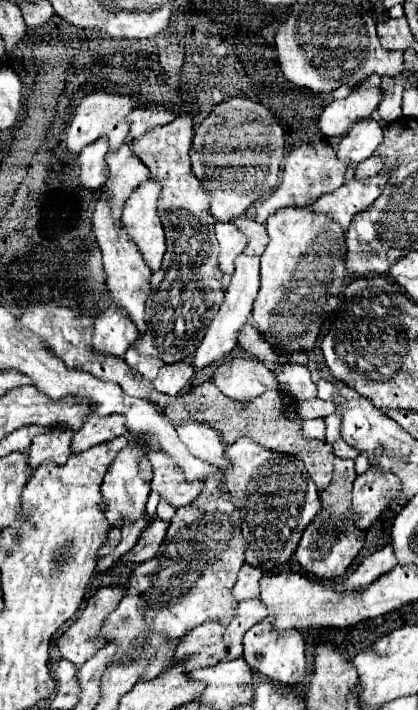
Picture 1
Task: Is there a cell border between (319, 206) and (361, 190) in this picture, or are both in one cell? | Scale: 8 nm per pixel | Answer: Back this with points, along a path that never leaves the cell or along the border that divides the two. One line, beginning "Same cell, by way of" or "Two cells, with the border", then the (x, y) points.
Same cell, by way of (332, 202)

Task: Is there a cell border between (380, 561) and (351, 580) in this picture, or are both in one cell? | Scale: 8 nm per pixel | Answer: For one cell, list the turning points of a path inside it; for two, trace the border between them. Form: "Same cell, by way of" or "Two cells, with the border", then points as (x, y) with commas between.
Same cell, by way of (361, 579)

